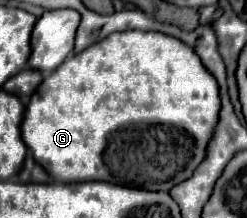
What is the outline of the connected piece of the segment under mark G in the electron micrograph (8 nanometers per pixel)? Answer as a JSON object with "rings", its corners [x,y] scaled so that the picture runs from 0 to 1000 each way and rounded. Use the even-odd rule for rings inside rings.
{"rings":[[[563,138],[466,147],[466,156],[433,165],[425,183],[393,193],[385,211],[360,211],[352,229],[279,257],[223,330],[198,339],[198,358],[182,358],[158,385],[158,413],[142,413],[142,431],[126,440],[126,459],[101,495],[93,560],[85,560],[85,633],[101,642],[109,679],[126,670],[142,743],[166,752],[190,780],[190,798],[215,807],[215,826],[247,826],[247,835],[433,826],[433,835],[466,835],[466,844],[563,853],[587,872],[692,872],[725,835],[725,807],[741,798],[741,780],[765,743],[822,743],[830,679],[862,624],[870,560],[887,550],[887,486],[895,486],[887,404],[879,404],[862,339],[846,339],[846,321],[830,321],[806,257],[781,229],[765,229],[733,183],[652,156],[652,147],[563,147]]]}

